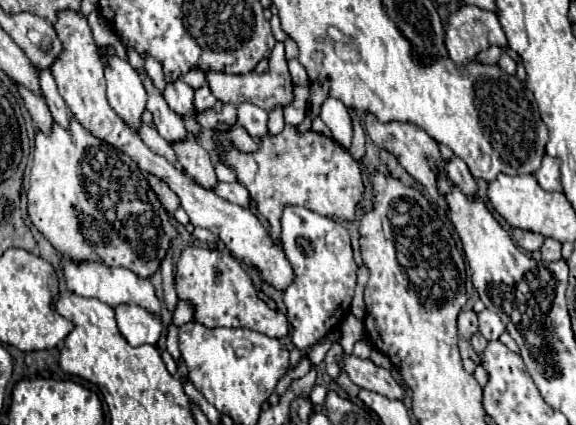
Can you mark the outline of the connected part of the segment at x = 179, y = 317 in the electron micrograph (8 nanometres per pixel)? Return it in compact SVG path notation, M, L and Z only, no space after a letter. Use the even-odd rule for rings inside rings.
M178 300L178 308L176 308L176 312L172 314L172 324L174 326L182 326L182 324L186 324L186 322L190 322L192 320L192 308L190 308L190 304L188 302L184 302L184 300Z

